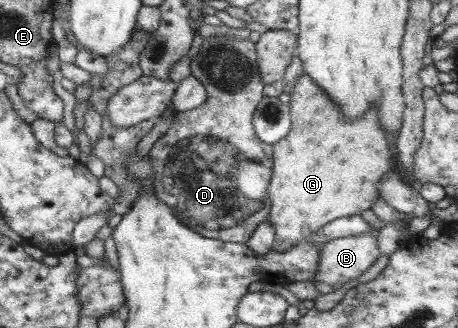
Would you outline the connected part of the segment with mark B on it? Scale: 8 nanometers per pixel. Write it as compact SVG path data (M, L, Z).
M370 227L365 233L335 238L323 244L314 283L338 286L359 278L381 256L378 233L378 229Z

